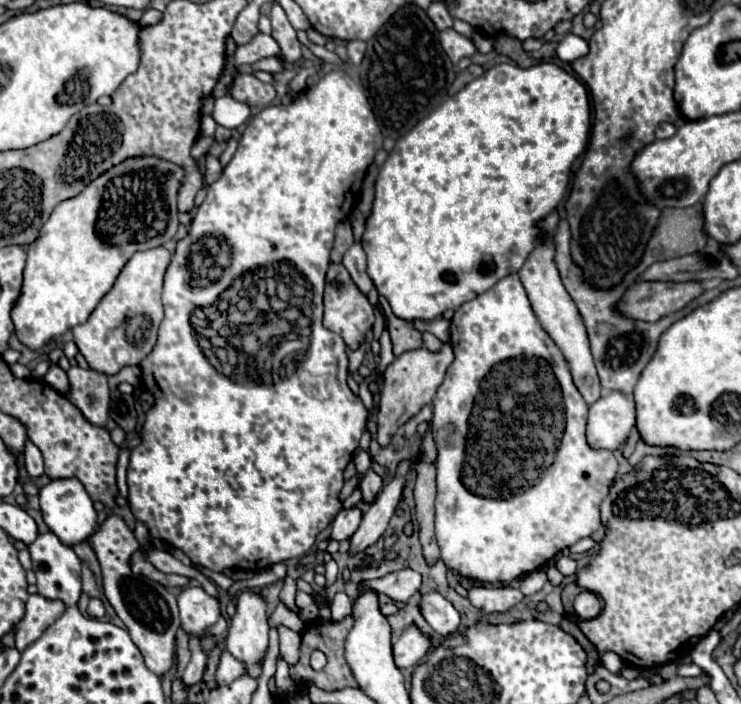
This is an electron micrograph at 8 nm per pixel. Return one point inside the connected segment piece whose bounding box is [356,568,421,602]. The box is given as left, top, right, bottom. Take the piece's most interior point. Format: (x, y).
(400, 586)

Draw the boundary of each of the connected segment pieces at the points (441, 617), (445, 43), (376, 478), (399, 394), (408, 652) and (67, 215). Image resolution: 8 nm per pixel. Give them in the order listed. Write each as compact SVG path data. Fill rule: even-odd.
M439 592L423 594L419 608L421 608L423 618L429 622L429 626L437 634L449 636L449 634L457 632L457 628L461 624L461 616L455 610L455 606L447 598L443 598Z
M453 28L441 30L439 40L441 40L441 46L443 46L445 54L451 58L453 64L457 64L461 58L471 58L477 52L473 40L459 34L459 32L455 32Z
M369 468L369 470L363 474L359 488L361 488L361 492L363 492L363 500L365 500L365 502L373 502L375 496L379 494L379 490L383 488L383 480L381 480L381 476L379 476L377 472L373 472L373 470Z
M445 342L439 352L429 352L427 348L403 352L385 368L381 396L379 396L379 414L377 414L377 428L379 428L377 440L381 446L387 446L391 434L395 434L409 418L413 418L423 406L427 406L433 400L453 358L455 358L453 346L451 342Z
M409 624L403 628L399 640L393 644L395 664L399 668L417 666L431 646L433 646L431 638L427 638L415 624Z
M129 158L51 212L39 238L27 248L21 294L11 308L15 336L23 346L41 350L51 338L83 324L135 252L159 248L175 236L181 178L183 170L173 162Z

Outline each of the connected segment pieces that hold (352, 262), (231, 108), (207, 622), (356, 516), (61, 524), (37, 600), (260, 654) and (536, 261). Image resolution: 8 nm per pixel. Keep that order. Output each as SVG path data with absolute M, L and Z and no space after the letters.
M353 242L353 246L343 256L343 264L347 266L355 284L367 294L373 288L373 282L367 274L367 264L365 262L367 262L367 258L365 258L365 250L363 250L361 242Z
M229 94L223 96L223 98L217 98L215 100L215 110L213 110L213 118L219 126L225 126L225 128L239 128L243 126L249 118L251 118L251 110L247 104L243 102L237 102L233 100Z
M187 586L177 596L177 606L181 628L189 636L199 636L201 640L211 638L209 628L221 616L219 602L215 598L211 598L201 586Z
M353 506L353 508L343 508L343 510L335 516L335 520L333 520L331 538L333 538L333 540L347 540L347 538L351 538L351 536L355 534L355 530L359 528L361 518L363 518L363 514L361 514L361 510L359 510L357 506Z
M75 478L51 480L47 486L41 488L39 500L41 500L41 512L43 512L43 520L45 520L47 528L67 546L75 546L79 542L89 540L95 534L95 530L99 528L93 502L91 502L89 494L85 492L83 484Z
M41 594L29 596L27 614L15 632L15 648L23 652L43 634L43 630L47 630L47 626L51 626L63 614L63 610L65 606L59 600L47 600Z
M245 592L237 598L237 612L231 618L227 634L227 650L245 664L245 674L261 676L263 658L269 648L269 624L265 600L255 592Z
M556 212L549 214L543 222L539 222L539 228L543 232L547 232L547 240L537 242L535 250L529 254L527 262L519 270L519 278L521 278L521 282L527 290L533 312L539 318L543 330L551 336L551 340L563 352L577 390L581 392L581 396L585 398L587 404L593 404L601 398L601 386L599 386L599 376L597 376L597 370L595 370L595 364L593 364L593 358L591 358L591 352L589 352L587 332L585 332L585 326L583 326L583 320L579 316L577 306L573 304L571 296L567 294L567 290L565 290L565 286L559 278L559 272L555 270L555 260L553 260L553 252L555 252L553 250L553 234L557 230L558 222L559 216Z

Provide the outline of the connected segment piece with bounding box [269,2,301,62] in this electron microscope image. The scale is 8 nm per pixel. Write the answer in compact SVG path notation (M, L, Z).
M273 2L269 18L271 18L271 24L273 24L273 34L271 36L281 46L281 58L285 62L297 62L297 60L301 60L301 44L297 40L297 34L291 28L291 24L289 24L283 8L277 2Z

